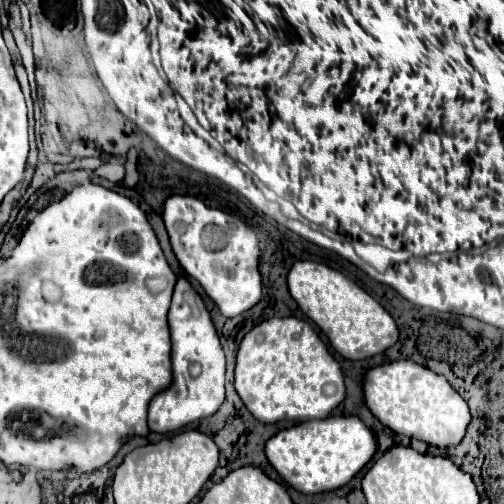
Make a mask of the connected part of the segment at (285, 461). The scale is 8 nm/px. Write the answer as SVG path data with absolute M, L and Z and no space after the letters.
M358 416L306 420L280 430L266 442L266 456L270 464L292 488L304 494L330 492L348 484L348 480L352 480L370 462L374 452L376 440Z

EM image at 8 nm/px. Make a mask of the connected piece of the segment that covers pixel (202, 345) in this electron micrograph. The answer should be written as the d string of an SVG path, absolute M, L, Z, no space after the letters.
M180 278L174 288L172 306L168 312L168 326L172 338L172 384L158 392L148 406L148 426L152 432L174 432L200 418L212 416L224 402L224 370L226 360L210 320L202 304L186 304L184 292L194 292L192 286Z

